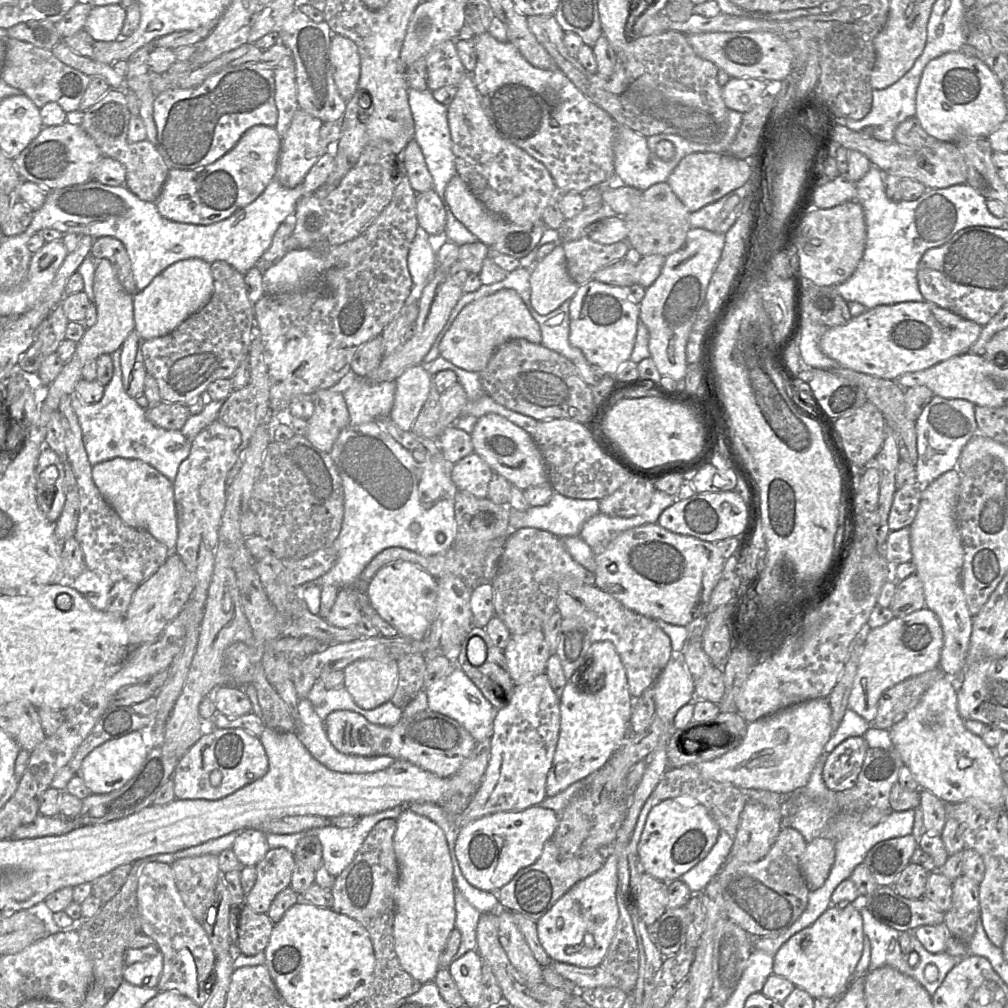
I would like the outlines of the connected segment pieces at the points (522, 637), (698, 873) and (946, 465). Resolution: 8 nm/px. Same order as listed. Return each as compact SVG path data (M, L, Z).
M542 629L512 635L503 652L510 676L516 685L544 673L551 656Z
M720 831L716 843L699 863L684 873L679 879L682 880L692 892L701 893L708 882L720 871L728 860L735 836Z
M933 396L915 421L917 462L916 482L920 490L950 470L958 467L958 458L966 443L978 433L974 405L965 399Z

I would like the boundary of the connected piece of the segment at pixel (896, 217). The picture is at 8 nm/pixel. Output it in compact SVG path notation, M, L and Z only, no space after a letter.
M872 165L867 174L856 182L856 200L852 201L859 202L864 210L866 246L855 272L835 286L846 302L858 302L867 309L879 305L925 301L918 287L917 271L928 249L944 245L966 227L1005 227L1004 218L994 216L987 208L987 199L966 183L927 189L916 200L894 202L886 196L885 176L878 167Z

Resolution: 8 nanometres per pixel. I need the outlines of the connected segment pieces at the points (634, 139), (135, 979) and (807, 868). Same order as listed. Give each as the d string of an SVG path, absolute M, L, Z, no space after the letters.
M728 109L728 128L719 142L712 144L699 144L691 142L675 134L656 134L648 139L649 148L656 149L656 144L661 140L670 141L675 148L674 157L669 161L661 160L656 153L650 152L647 145L647 137L635 132L629 127L616 123L615 136L613 141L615 183L631 186L645 191L655 183L666 182L672 171L686 155L701 153L727 153L730 145L736 138L742 122L743 114L735 110Z
M140 933L125 955L123 981L142 988L156 988L163 970L163 954L156 942Z
M817 837L807 843L800 858L800 870L809 891L819 889L826 881L835 860L832 839Z

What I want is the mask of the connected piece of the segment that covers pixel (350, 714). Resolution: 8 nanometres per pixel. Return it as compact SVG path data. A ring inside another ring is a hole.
M429 708L409 717L401 717L393 726L373 724L354 711L337 710L326 717L324 725L330 742L341 753L391 756L395 760L408 761L441 778L456 774L477 744L459 722Z

